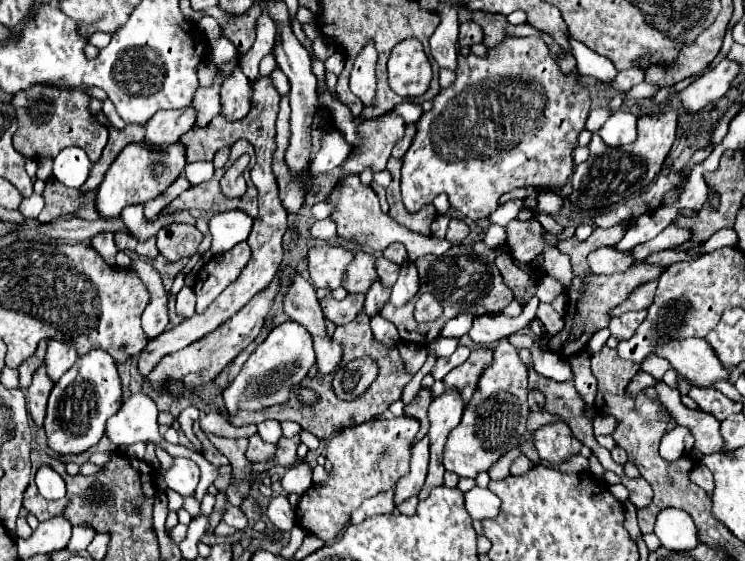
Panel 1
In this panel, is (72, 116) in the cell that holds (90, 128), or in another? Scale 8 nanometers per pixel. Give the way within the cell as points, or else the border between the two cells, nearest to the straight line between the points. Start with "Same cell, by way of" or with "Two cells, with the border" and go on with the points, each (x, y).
Same cell, by way of (81, 122)

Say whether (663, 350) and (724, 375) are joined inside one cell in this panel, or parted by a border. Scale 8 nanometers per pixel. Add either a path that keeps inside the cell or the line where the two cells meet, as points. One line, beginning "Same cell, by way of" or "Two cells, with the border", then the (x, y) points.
Same cell, by way of (694, 361)

